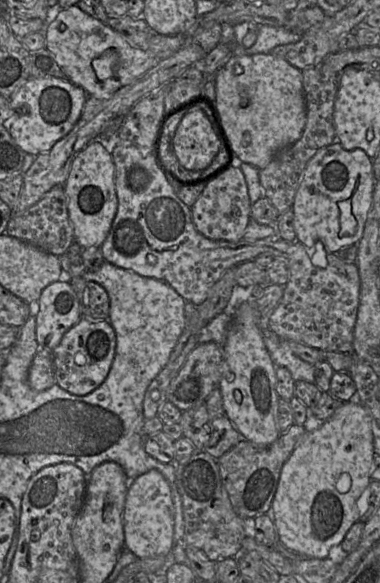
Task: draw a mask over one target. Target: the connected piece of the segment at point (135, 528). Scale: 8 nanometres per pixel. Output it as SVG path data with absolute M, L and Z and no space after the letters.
M156 469L133 479L129 486L124 511L124 546L137 558L168 556L174 546L174 505L168 481Z

